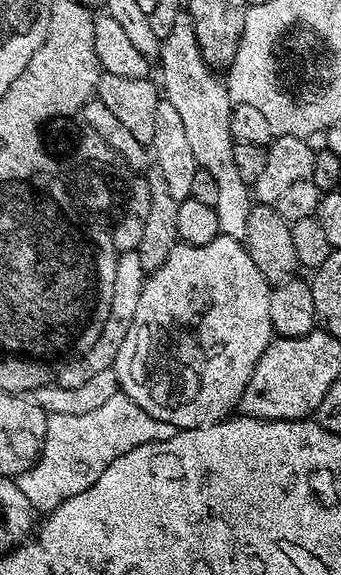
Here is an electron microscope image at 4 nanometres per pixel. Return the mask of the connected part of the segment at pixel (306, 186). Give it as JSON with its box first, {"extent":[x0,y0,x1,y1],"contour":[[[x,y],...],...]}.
{"extent":[254,134,320,218],"contour":[[[285,134],[273,137],[266,149],[266,165],[254,184],[254,198],[261,206],[274,208],[284,218],[311,218],[320,203],[320,189],[314,184],[314,156],[316,150],[309,139]]]}

